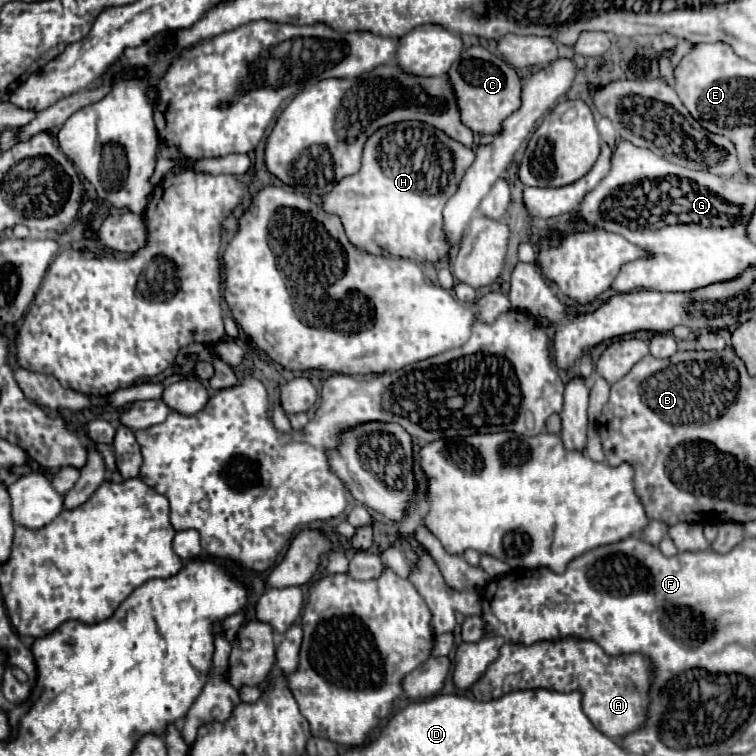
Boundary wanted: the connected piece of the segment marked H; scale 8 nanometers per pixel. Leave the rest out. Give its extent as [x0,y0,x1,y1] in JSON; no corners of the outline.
[323,121,475,261]

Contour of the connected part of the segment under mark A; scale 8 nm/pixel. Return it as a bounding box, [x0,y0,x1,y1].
[471,637,651,741]

